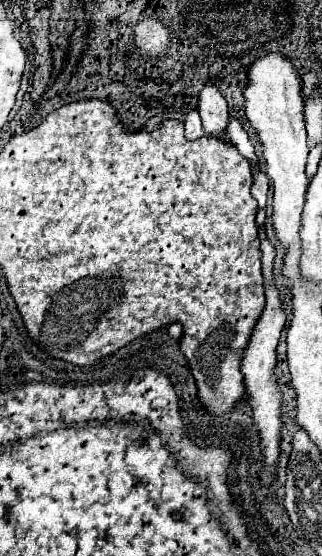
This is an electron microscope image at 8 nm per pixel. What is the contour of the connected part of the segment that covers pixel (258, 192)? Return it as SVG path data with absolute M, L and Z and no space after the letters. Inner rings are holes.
M258 172L256 178L254 178L254 184L252 184L252 194L254 194L254 198L258 202L259 209L263 209L266 206L269 189L270 183L268 178L262 172Z

